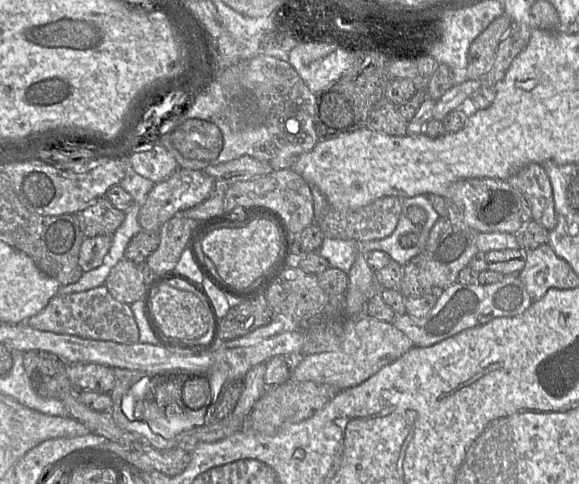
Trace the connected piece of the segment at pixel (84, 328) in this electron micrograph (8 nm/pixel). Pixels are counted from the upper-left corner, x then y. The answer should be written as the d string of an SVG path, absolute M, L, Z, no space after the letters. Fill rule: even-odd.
M105 285L84 292L56 295L40 313L25 323L40 331L85 339L113 341L120 344L139 342L139 328L130 305L117 301Z

